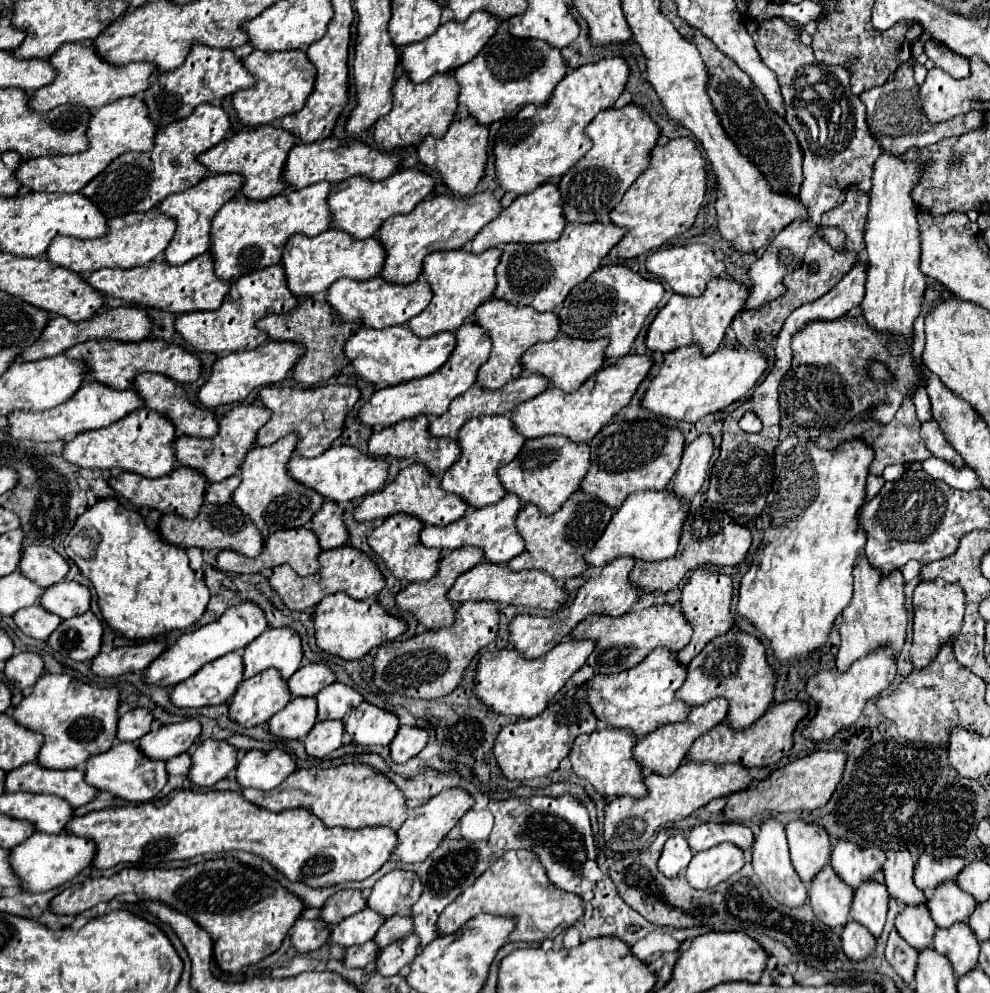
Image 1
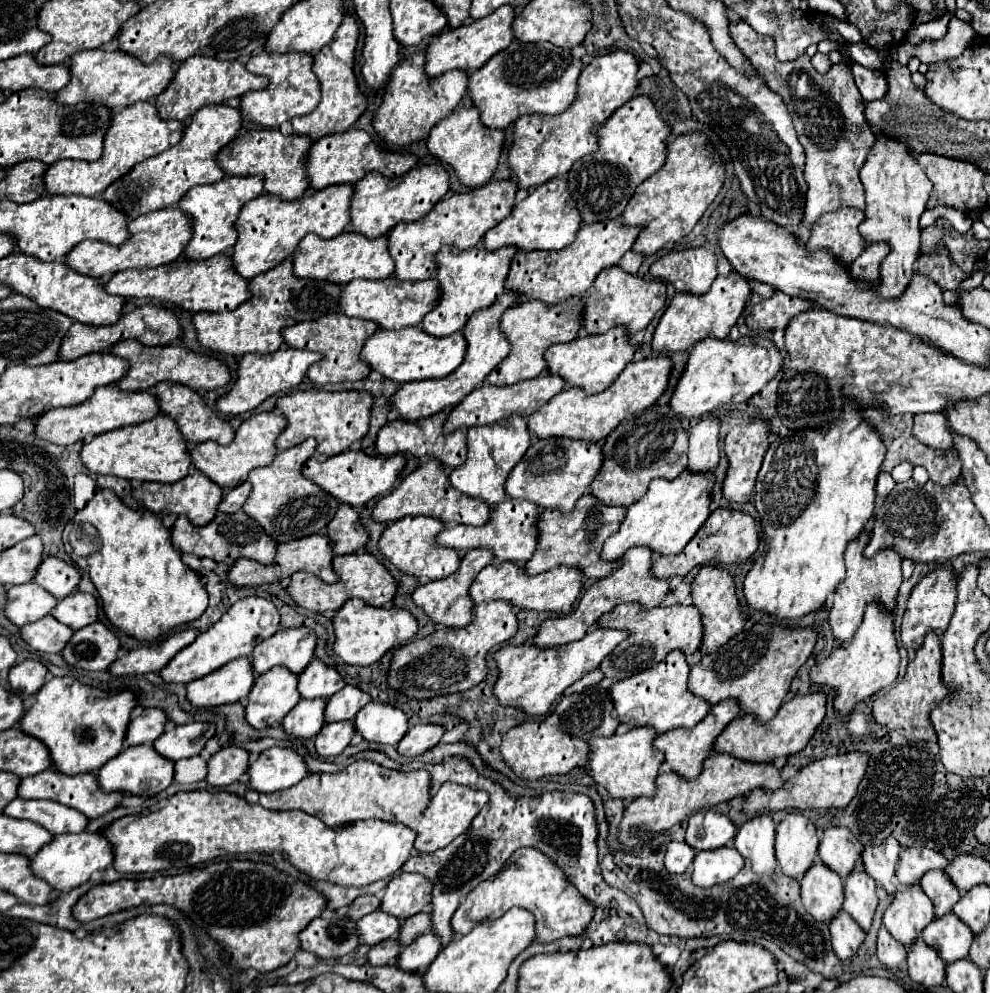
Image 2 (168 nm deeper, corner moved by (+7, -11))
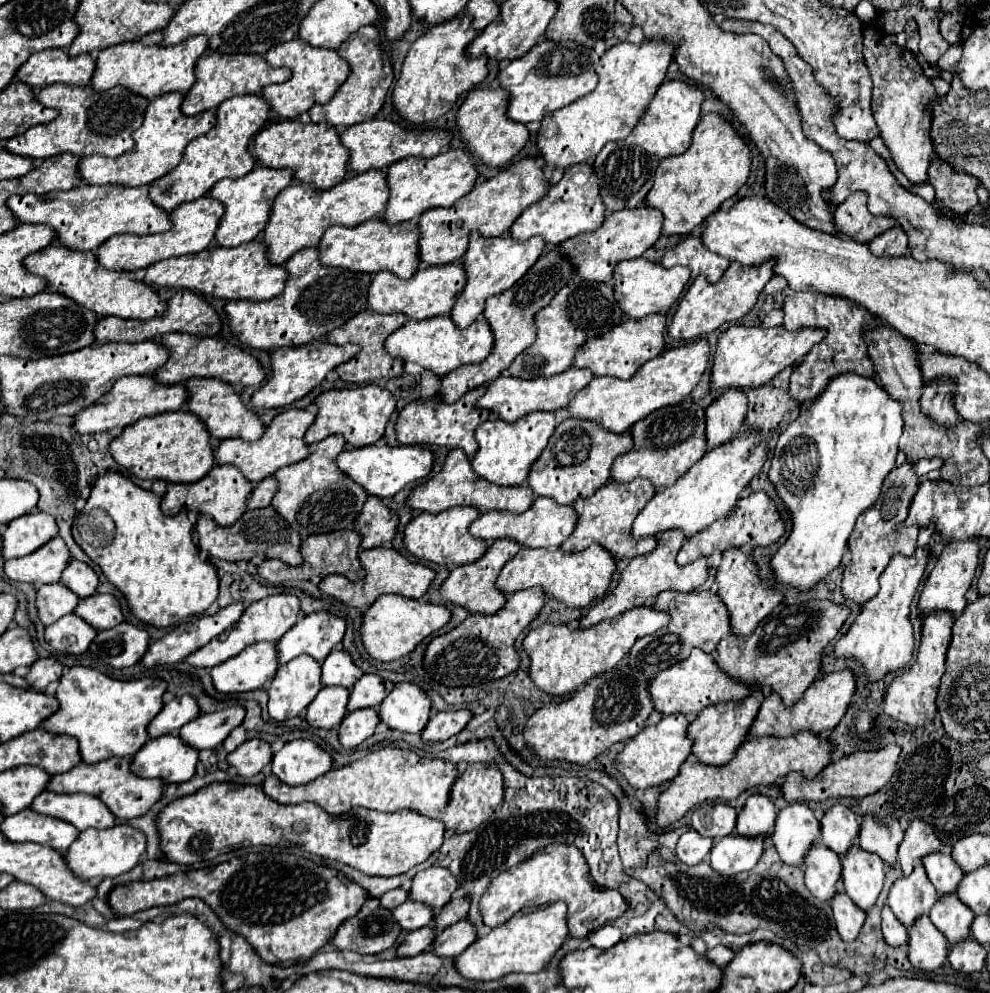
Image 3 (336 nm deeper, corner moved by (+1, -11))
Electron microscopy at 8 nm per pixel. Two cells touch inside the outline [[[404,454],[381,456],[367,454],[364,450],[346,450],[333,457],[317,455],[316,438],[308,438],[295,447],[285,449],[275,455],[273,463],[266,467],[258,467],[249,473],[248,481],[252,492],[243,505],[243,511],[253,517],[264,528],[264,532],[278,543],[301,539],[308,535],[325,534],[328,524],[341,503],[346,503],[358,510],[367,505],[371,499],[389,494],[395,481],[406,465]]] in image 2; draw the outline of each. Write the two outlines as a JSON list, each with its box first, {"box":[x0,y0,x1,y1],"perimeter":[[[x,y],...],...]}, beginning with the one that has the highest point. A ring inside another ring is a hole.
[{"box":[243,437,341,543],"perimeter":[[[310,437],[295,447],[278,452],[273,463],[268,466],[258,467],[249,473],[248,481],[252,492],[243,505],[243,511],[253,517],[264,528],[264,532],[278,543],[301,539],[315,533],[325,534],[328,524],[341,505],[341,501],[336,497],[302,474],[305,463],[315,455],[316,438]]]},{"box":[302,450,406,510],"perimeter":[[[346,450],[333,457],[315,455],[302,468],[302,474],[317,483],[328,494],[336,497],[341,503],[346,503],[358,510],[367,505],[371,499],[389,494],[395,481],[406,465],[404,454],[381,456],[367,454],[364,450]]]}]

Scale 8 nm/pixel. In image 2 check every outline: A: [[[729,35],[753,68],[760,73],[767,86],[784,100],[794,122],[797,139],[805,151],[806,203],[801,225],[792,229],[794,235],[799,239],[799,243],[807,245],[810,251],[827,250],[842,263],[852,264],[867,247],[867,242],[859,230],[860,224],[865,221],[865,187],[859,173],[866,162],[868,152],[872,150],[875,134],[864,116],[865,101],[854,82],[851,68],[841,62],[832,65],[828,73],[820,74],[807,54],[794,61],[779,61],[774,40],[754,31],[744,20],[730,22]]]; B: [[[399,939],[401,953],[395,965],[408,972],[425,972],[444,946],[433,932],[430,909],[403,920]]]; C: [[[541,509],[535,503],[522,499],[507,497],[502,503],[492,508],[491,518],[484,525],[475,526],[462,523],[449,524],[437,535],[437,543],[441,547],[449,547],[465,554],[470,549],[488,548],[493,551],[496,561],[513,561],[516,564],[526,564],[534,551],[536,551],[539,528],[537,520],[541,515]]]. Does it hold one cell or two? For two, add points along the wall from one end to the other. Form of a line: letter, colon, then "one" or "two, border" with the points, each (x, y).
A: two, border (864, 212), (851, 206), (843, 206), (824, 212), (811, 227), (806, 243)
B: two, border (432, 931), (420, 934), (411, 943), (401, 948)
C: one

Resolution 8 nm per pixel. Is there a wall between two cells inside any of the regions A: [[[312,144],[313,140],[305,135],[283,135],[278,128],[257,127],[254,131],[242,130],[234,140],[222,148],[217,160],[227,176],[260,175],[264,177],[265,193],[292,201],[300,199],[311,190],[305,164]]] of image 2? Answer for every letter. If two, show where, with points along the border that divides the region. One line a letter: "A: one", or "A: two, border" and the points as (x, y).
A: one

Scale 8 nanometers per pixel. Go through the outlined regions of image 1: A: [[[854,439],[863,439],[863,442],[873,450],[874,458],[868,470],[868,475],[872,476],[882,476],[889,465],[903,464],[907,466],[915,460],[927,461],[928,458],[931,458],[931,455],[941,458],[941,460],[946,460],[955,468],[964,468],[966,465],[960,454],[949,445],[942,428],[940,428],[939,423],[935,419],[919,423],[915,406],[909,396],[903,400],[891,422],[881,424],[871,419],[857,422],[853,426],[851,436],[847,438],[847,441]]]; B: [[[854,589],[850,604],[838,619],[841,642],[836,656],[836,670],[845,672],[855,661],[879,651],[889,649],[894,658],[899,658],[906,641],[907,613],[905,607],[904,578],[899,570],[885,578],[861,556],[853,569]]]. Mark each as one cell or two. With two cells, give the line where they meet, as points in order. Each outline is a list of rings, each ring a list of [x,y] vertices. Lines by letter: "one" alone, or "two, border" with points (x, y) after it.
A: two, border (921, 423), (919, 436), (924, 446), (932, 454)
B: one

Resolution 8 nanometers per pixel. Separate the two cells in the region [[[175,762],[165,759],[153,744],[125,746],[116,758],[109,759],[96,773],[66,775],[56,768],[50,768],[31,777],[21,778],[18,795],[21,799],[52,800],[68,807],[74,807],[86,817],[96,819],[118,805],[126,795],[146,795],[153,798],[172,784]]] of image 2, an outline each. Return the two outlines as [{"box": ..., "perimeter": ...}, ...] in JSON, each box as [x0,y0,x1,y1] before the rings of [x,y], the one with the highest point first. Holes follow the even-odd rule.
[{"box":[97,744,175,798],"perimeter":[[[153,744],[125,746],[116,758],[109,759],[97,774],[97,784],[106,793],[123,793],[131,795],[146,795],[153,798],[172,784],[175,762],[165,759],[156,751]]]},{"box":[18,768,127,819],"perimeter":[[[50,768],[42,771],[31,777],[21,778],[20,786],[18,787],[18,795],[21,799],[35,800],[52,800],[62,803],[68,807],[74,807],[86,817],[96,819],[113,809],[117,809],[118,805],[127,794],[123,793],[106,793],[101,790],[97,784],[96,773],[81,773],[78,775],[66,775],[60,773],[56,768]]]}]

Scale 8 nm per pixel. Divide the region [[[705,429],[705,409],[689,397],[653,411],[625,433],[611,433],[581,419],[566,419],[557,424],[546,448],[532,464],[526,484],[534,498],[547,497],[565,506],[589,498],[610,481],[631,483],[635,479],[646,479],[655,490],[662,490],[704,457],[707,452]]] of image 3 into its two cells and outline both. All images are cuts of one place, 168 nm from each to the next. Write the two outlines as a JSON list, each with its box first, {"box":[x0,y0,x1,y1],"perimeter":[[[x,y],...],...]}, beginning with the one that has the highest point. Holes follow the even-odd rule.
[{"box":[610,397,707,490],"perimeter":[[[687,397],[679,403],[653,411],[628,430],[632,447],[615,459],[610,468],[610,481],[631,483],[635,479],[646,479],[655,490],[669,487],[704,457],[707,452],[705,429],[705,409],[692,398]]]},{"box":[526,419,632,506],"perimeter":[[[566,419],[555,427],[554,434],[542,451],[540,457],[532,464],[528,473],[526,484],[532,490],[534,498],[547,497],[558,505],[571,506],[573,501],[587,499],[594,495],[597,489],[610,482],[610,468],[618,455],[630,451],[632,447],[631,435],[625,433],[611,433],[591,422],[581,419]]]}]

